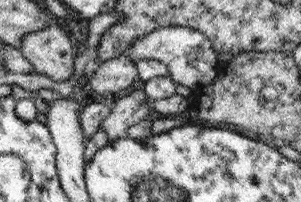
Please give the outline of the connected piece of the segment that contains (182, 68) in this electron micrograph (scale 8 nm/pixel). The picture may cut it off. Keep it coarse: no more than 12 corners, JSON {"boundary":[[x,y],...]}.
{"boundary":[[163,27],[124,55],[163,62],[195,91],[218,75],[219,52],[198,30]]}

